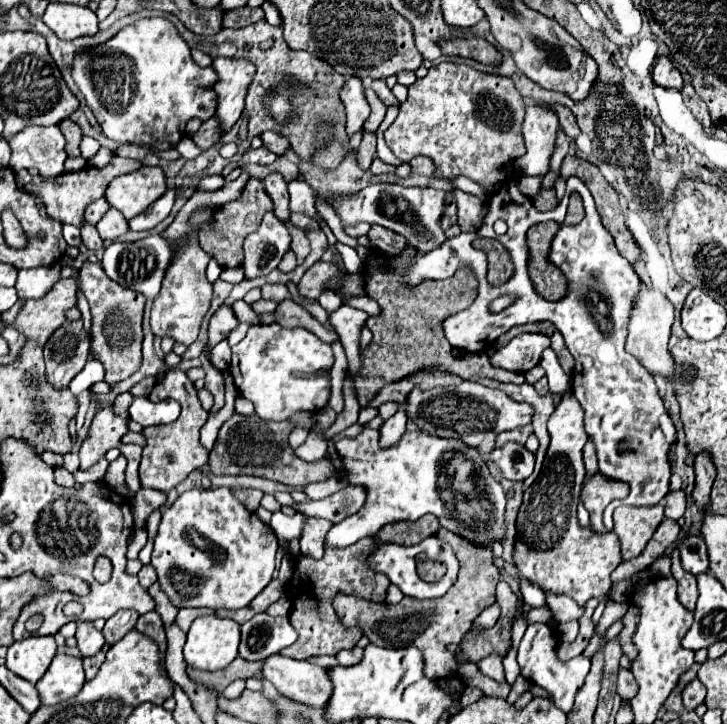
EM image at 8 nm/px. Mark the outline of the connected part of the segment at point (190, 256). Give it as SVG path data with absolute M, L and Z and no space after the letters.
M196 232L190 234L190 244L176 256L172 262L172 268L168 268L168 276L164 278L160 296L156 296L156 302L152 306L150 326L152 332L160 338L168 336L178 344L190 346L200 330L202 318L210 306L212 298L212 284L206 278L206 266L208 266L208 254L198 246Z

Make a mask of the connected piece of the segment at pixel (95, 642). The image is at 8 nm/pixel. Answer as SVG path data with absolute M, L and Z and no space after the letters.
M78 622L76 630L76 640L82 656L94 656L102 650L104 646L104 636L94 628L92 622Z

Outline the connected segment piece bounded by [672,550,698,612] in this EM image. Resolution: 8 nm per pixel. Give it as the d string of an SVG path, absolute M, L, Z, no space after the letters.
M676 550L672 552L672 576L674 576L676 582L678 582L678 600L680 600L690 612L694 612L694 608L696 608L696 598L698 598L696 576L692 576L692 574L688 574L688 572L682 570L682 566L680 566L680 556L678 556Z

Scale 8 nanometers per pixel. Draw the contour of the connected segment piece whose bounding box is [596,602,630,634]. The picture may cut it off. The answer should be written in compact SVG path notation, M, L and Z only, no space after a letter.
M608 602L608 604L606 604L606 610L604 610L604 614L602 614L602 618L600 618L598 626L596 626L596 632L598 632L598 634L604 634L604 630L606 630L610 624L614 624L616 620L620 620L620 618L626 614L628 606L630 606L630 604L626 604L626 602Z

